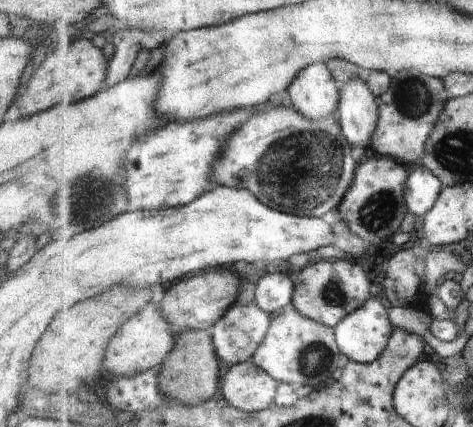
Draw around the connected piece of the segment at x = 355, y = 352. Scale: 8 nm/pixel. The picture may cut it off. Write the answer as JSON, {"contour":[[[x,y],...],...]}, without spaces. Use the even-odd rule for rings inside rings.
{"contour":[[[373,297],[363,308],[349,314],[336,328],[337,340],[342,352],[351,361],[360,363],[372,363],[383,357],[385,350],[389,348],[394,332],[395,326],[389,318],[389,307],[385,306],[379,297]]]}

